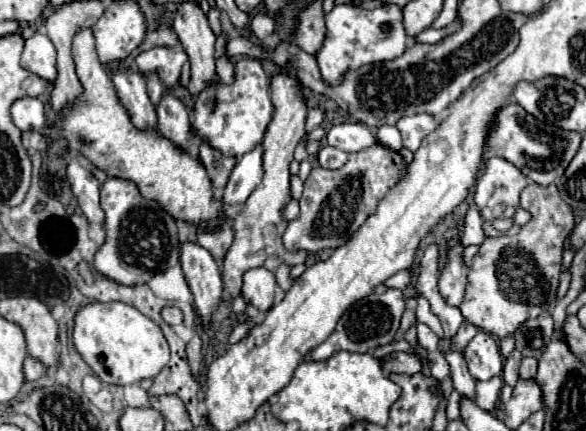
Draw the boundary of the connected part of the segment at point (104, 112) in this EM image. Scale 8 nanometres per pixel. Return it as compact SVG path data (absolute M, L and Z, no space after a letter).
M81 29L75 33L73 59L85 93L77 99L75 107L65 109L65 119L57 121L53 129L47 131L47 135L53 139L63 137L71 153L85 155L107 175L133 181L143 197L159 201L173 217L191 221L195 225L199 225L201 221L207 221L211 227L219 225L225 209L211 191L211 181L205 173L205 167L197 157L191 157L189 153L177 149L157 131L137 131L133 127L127 111L117 99L107 69L97 59L95 37L91 29Z

